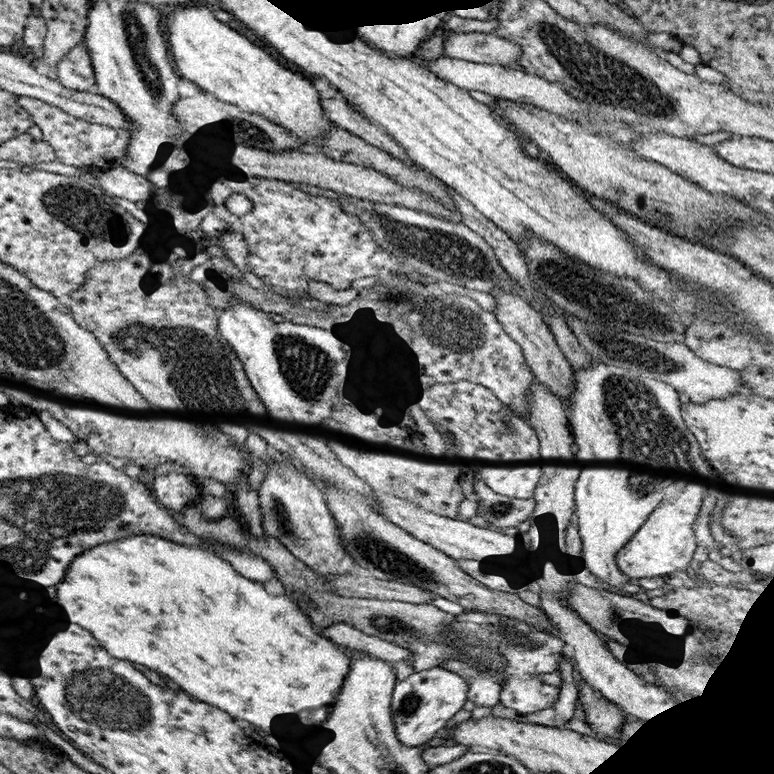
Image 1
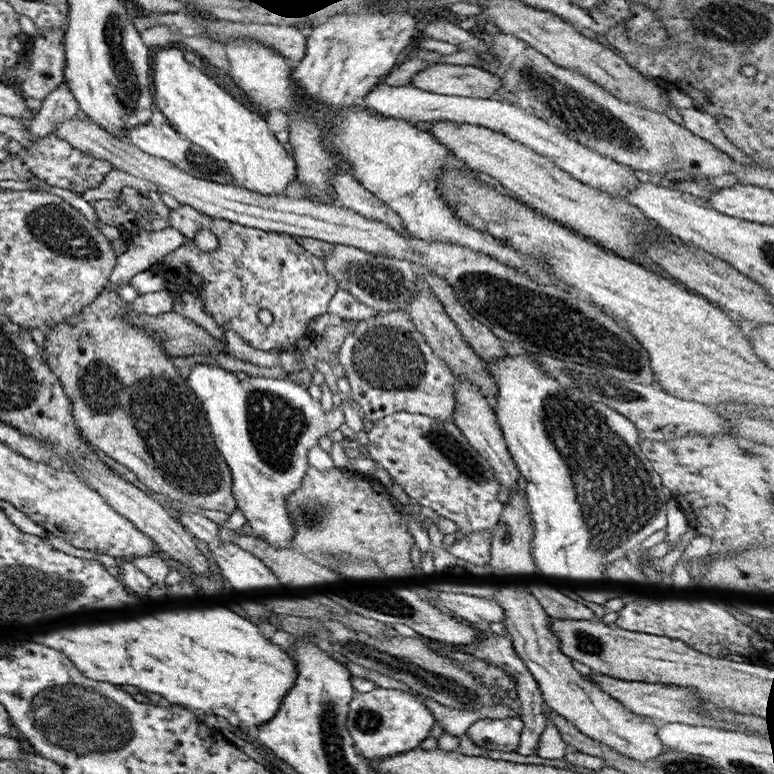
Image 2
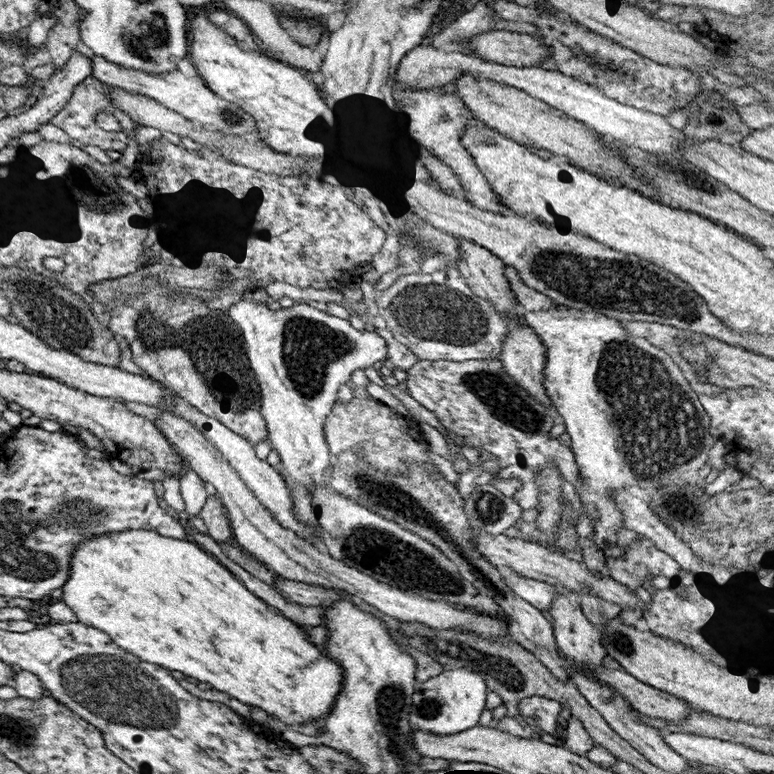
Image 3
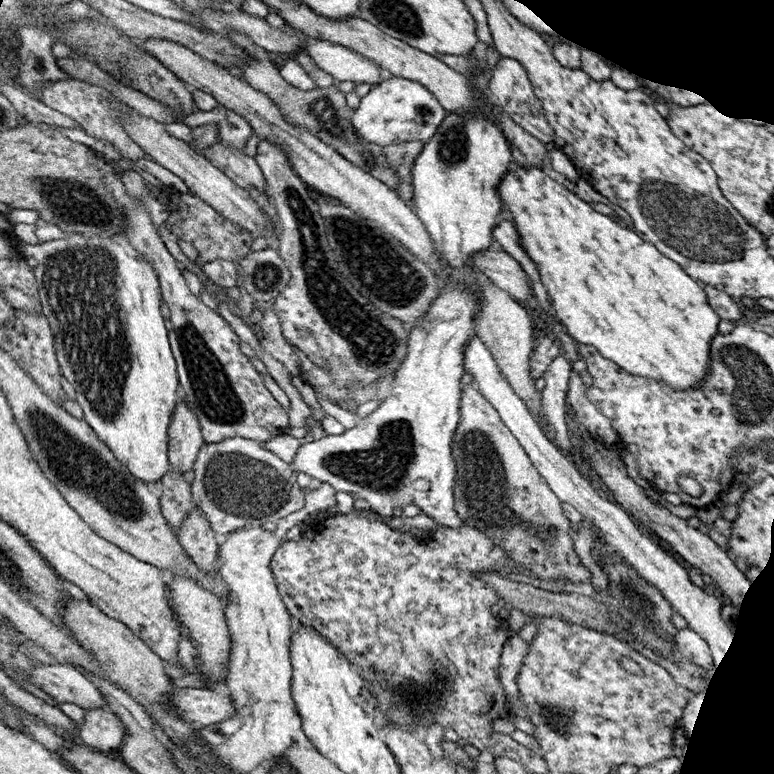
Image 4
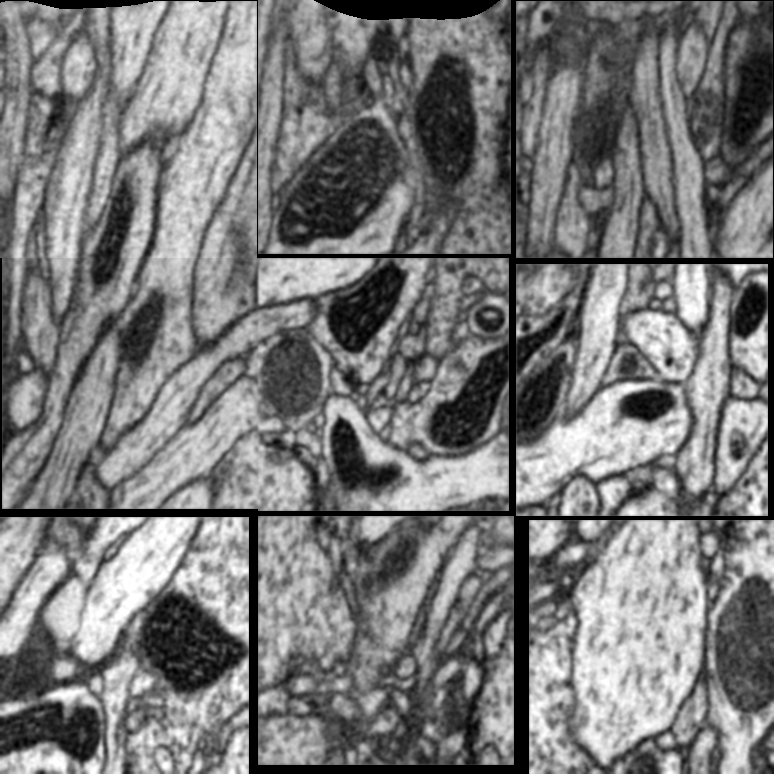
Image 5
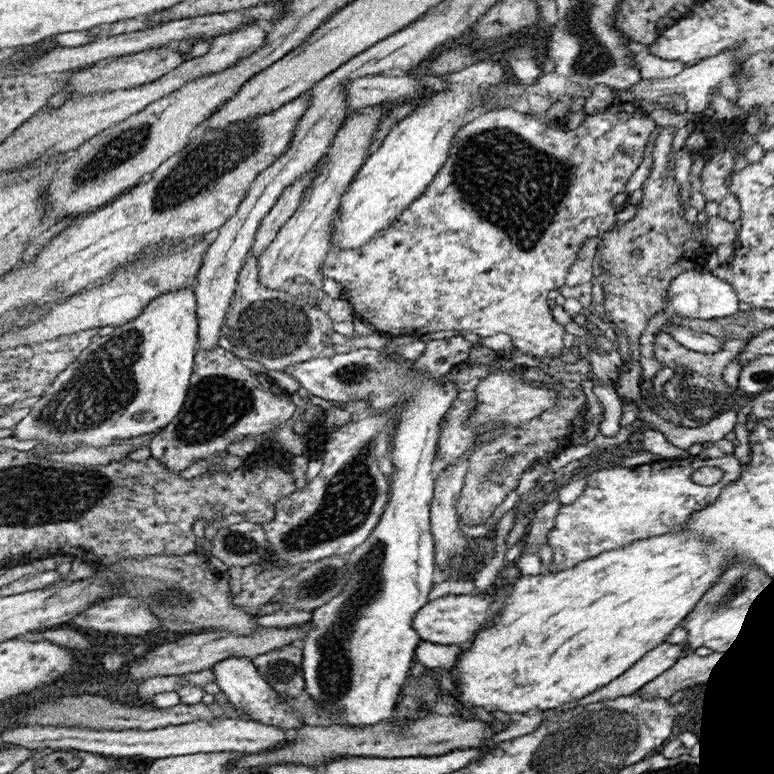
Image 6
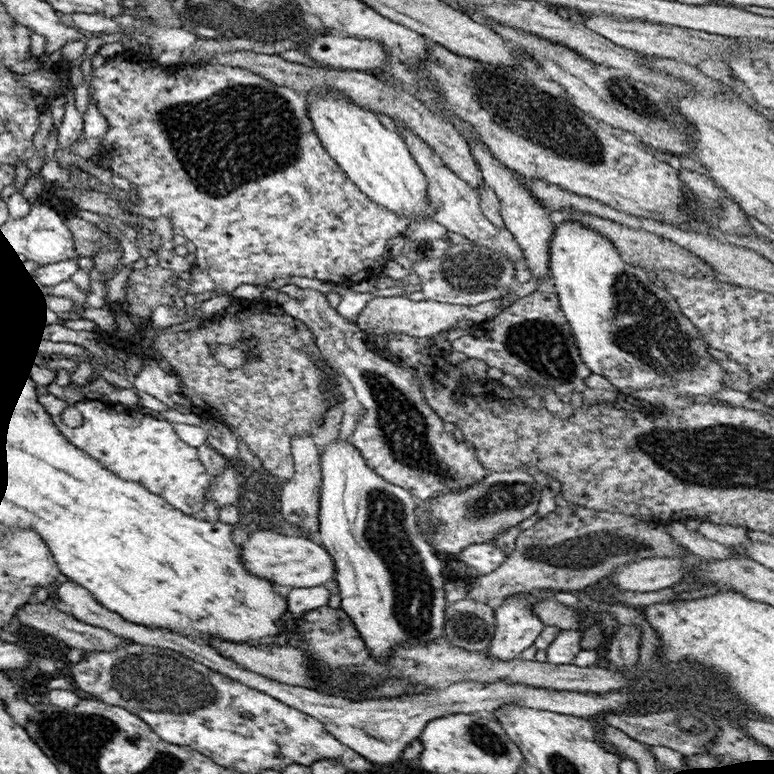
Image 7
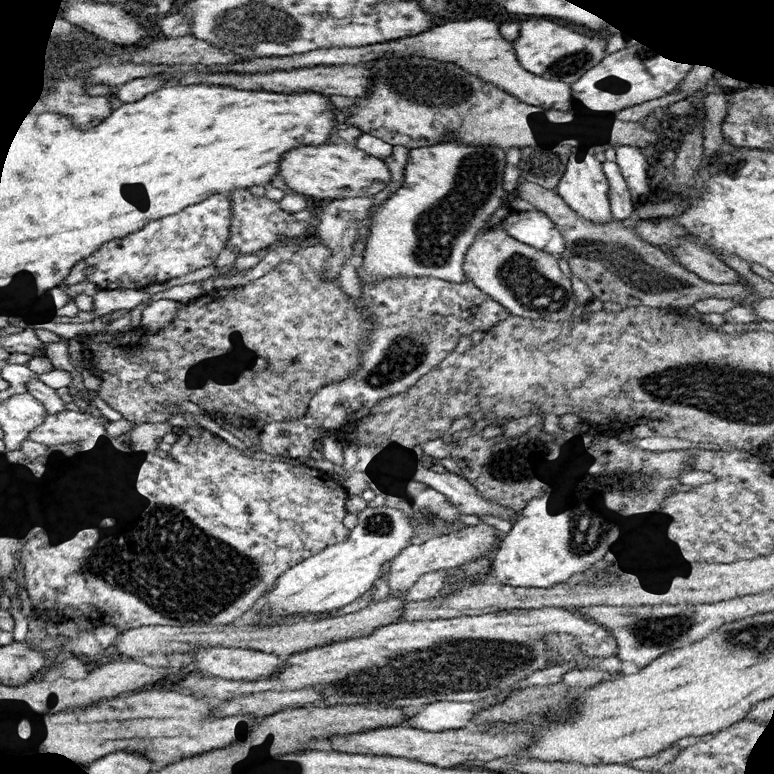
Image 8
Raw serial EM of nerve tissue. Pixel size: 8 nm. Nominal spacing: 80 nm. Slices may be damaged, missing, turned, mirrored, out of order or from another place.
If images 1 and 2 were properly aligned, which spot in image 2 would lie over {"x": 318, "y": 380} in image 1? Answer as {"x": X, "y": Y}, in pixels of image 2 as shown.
{"x": 284, "y": 438}

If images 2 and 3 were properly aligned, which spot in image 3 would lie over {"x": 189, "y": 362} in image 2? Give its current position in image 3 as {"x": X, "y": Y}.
{"x": 228, "y": 296}

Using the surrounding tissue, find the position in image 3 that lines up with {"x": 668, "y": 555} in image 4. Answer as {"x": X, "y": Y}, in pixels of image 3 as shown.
{"x": 49, "y": 374}

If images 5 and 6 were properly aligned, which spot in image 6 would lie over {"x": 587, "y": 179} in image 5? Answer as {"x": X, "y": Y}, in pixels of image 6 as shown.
{"x": 90, "y": 636}

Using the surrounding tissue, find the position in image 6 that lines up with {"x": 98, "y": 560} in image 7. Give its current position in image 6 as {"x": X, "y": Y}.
{"x": 656, "y": 615}

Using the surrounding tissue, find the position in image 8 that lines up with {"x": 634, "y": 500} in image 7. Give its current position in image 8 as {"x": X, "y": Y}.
{"x": 658, "y": 325}

